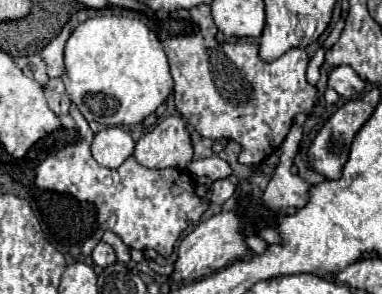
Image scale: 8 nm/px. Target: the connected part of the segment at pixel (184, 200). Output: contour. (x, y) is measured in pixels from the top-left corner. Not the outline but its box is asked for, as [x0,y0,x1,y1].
[36,103,208,257]

